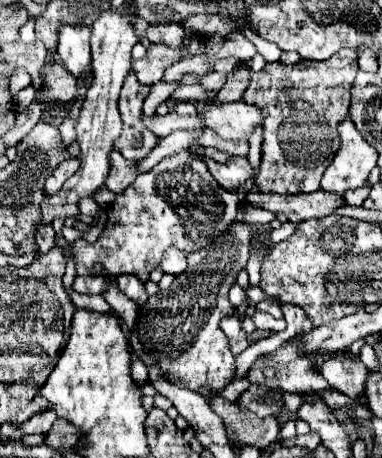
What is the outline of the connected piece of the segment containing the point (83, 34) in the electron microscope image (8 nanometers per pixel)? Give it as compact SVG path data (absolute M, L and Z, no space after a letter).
M88 26L62 28L58 38L58 60L76 78L80 78L86 72L86 68L92 64Z

